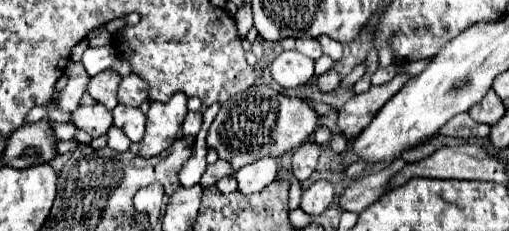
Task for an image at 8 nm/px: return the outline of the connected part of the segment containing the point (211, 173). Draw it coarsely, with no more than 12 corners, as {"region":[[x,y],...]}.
{"region":[[217,160],[209,164],[201,186],[209,188],[223,176],[231,176],[235,170],[227,162]]}

